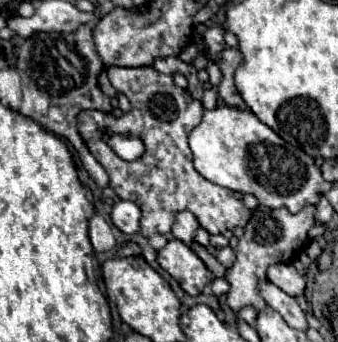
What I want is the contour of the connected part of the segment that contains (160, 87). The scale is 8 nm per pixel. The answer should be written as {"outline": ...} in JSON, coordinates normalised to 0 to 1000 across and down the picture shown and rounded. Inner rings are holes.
{"outline":[[[320,196],[320,231],[343,266],[385,289],[391,319],[355,348],[314,342],[314,330],[296,336],[290,325],[243,325],[231,336],[231,383],[266,447],[314,494],[337,564],[355,582],[408,594],[420,611],[414,681],[426,693],[450,693],[462,681],[503,687],[515,640],[533,617],[562,617],[586,640],[592,664],[621,687],[722,664],[740,640],[740,611],[704,588],[680,553],[609,529],[568,482],[556,389],[598,348],[598,301],[568,289],[550,260],[515,249],[509,219],[485,219],[450,196]],[[296,377],[320,377],[325,389],[391,389],[414,401],[432,424],[426,459],[396,477],[349,465],[343,447],[296,406]]]}

